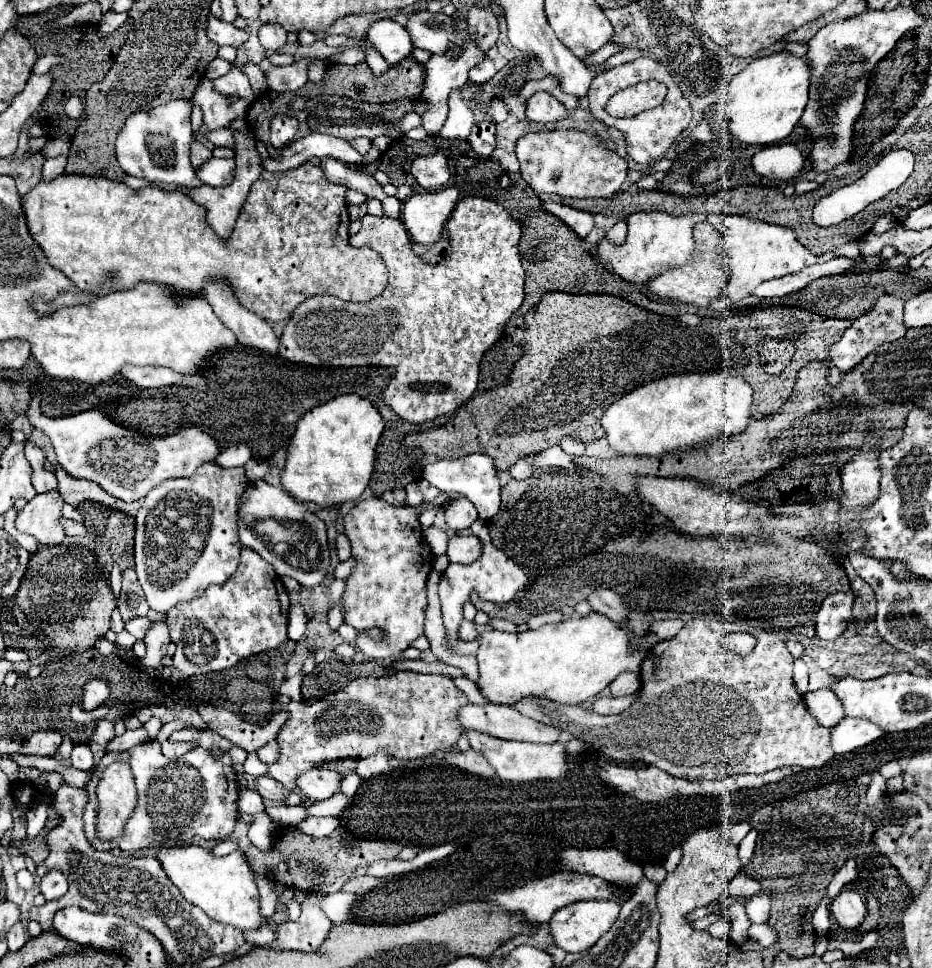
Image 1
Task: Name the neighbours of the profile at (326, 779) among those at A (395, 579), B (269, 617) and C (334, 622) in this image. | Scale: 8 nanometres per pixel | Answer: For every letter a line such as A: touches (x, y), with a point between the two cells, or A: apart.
A: apart
B: apart
C: apart

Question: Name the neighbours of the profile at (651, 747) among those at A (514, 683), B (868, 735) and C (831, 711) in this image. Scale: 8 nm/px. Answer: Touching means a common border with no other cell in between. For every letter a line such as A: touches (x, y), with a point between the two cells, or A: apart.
A: touches (548, 699)
B: touches (830, 742)
C: touches (811, 714)

